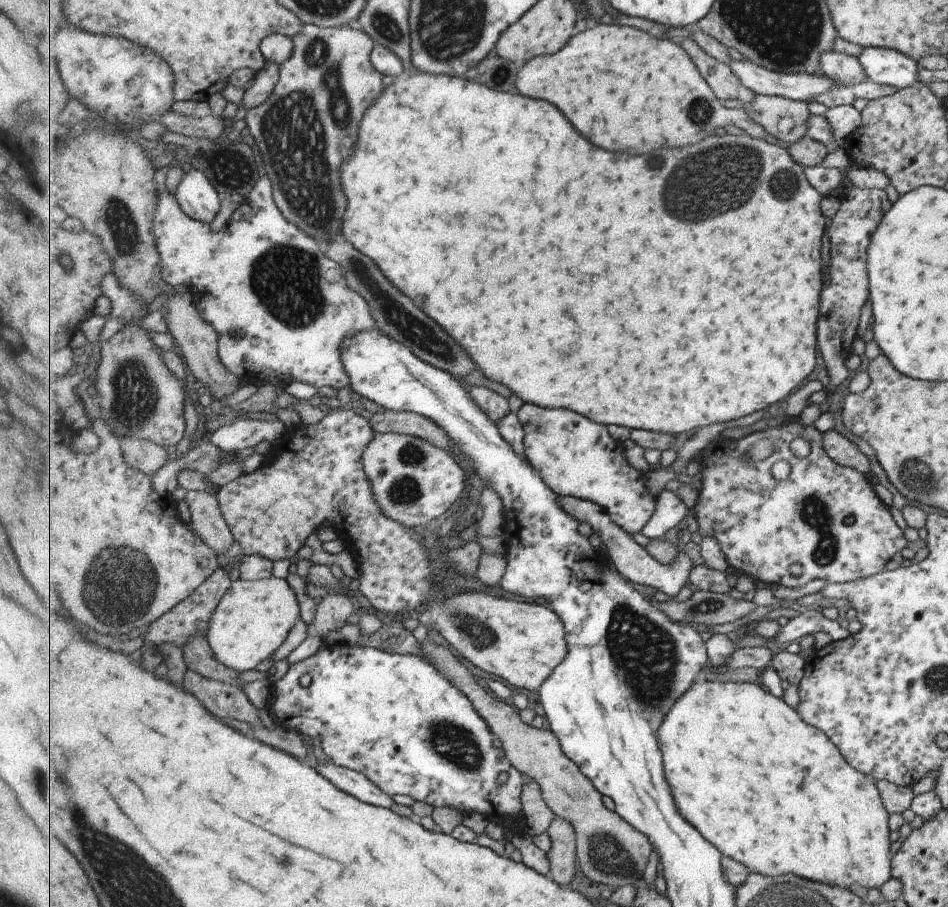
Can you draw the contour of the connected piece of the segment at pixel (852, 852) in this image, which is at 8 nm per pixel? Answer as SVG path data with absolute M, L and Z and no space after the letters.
M703 679L698 682L692 689L690 689L677 703L671 713L667 716L667 721L664 723L664 730L660 732L660 738L664 738L664 758L668 762L668 778L672 778L671 785L676 786L676 798L680 798L680 810L684 810L684 814L688 814L688 820L693 822L716 846L719 846L726 856L730 856L738 862L747 866L752 873L760 873L763 875L770 875L771 877L777 877L780 875L795 874L809 881L814 881L823 885L837 886L843 889L849 889L850 886L862 886L862 888L880 888L885 882L891 879L891 856L890 852L890 833L891 826L889 825L889 812L884 806L883 800L881 799L879 790L876 786L876 780L872 780L869 775L864 774L862 771L856 769L844 758L842 754L838 752L837 746L834 746L830 742L830 738L822 732L822 730L816 730L812 726L808 726L808 722L802 718L803 715L799 713L798 709L792 708L786 700L782 697L774 696L770 689L764 684L752 684L752 683L734 683L734 682L705 682Z

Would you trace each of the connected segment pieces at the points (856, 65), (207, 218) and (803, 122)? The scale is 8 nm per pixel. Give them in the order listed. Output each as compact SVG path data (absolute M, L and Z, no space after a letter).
M830 49L820 55L822 72L839 86L849 87L867 80L862 65L855 56Z
M196 168L188 175L183 174L175 193L184 210L203 223L212 224L222 210L223 198L219 190L204 171L198 171Z
M758 93L746 112L768 133L792 144L808 135L808 103Z

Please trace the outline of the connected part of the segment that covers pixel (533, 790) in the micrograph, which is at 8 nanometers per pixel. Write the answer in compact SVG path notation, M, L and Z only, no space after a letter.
M532 779L524 784L522 802L525 804L525 830L532 836L546 833L556 820L557 814L546 802L542 787L537 780Z

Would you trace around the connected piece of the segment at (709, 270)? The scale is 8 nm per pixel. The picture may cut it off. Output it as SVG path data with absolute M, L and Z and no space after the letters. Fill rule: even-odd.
M424 72L419 74L407 73L406 76L399 78L392 86L387 87L383 96L377 99L377 103L369 109L367 114L368 118L364 118L364 126L360 130L360 150L356 152L356 158L348 160L348 166L344 166L344 190L348 190L348 194L352 194L352 208L349 206L348 216L345 217L345 222L346 218L348 218L348 222L346 222L346 228L343 228L348 240L353 242L358 250L376 260L384 270L385 275L402 292L410 296L416 304L419 304L440 326L444 326L462 346L466 342L468 354L474 358L474 362L487 378L505 384L524 403L532 403L551 409L570 408L570 410L576 410L576 412L580 412L596 422L602 422L602 424L616 424L616 426L620 424L620 426L630 426L630 428L640 428L640 430L642 428L644 430L658 430L660 433L668 432L675 435L700 430L700 428L712 426L714 422L716 424L730 422L730 420L736 420L740 416L753 415L758 410L768 409L770 406L782 402L784 398L788 399L798 386L804 384L806 378L808 378L808 382L812 382L812 374L816 374L816 370L820 370L818 320L820 320L822 290L824 290L824 258L828 258L828 229L829 226L832 226L832 221L828 218L828 214L824 214L824 202L828 202L828 198L824 198L820 192L812 188L808 182L806 167L795 159L789 149L747 134L735 136L726 133L722 136L716 134L716 136L712 136L696 146L676 148L676 150L658 150L656 154L650 154L648 158L646 156L630 156L630 154L624 154L624 156L612 154L612 152L594 148L584 136L580 136L580 132L562 114L562 110L550 102L532 100L532 98L526 98L520 94L498 92L498 90L492 90L484 84L468 82L460 77L433 75ZM662 184L668 184L666 202L668 202L670 210L666 210L666 204L664 204Z

